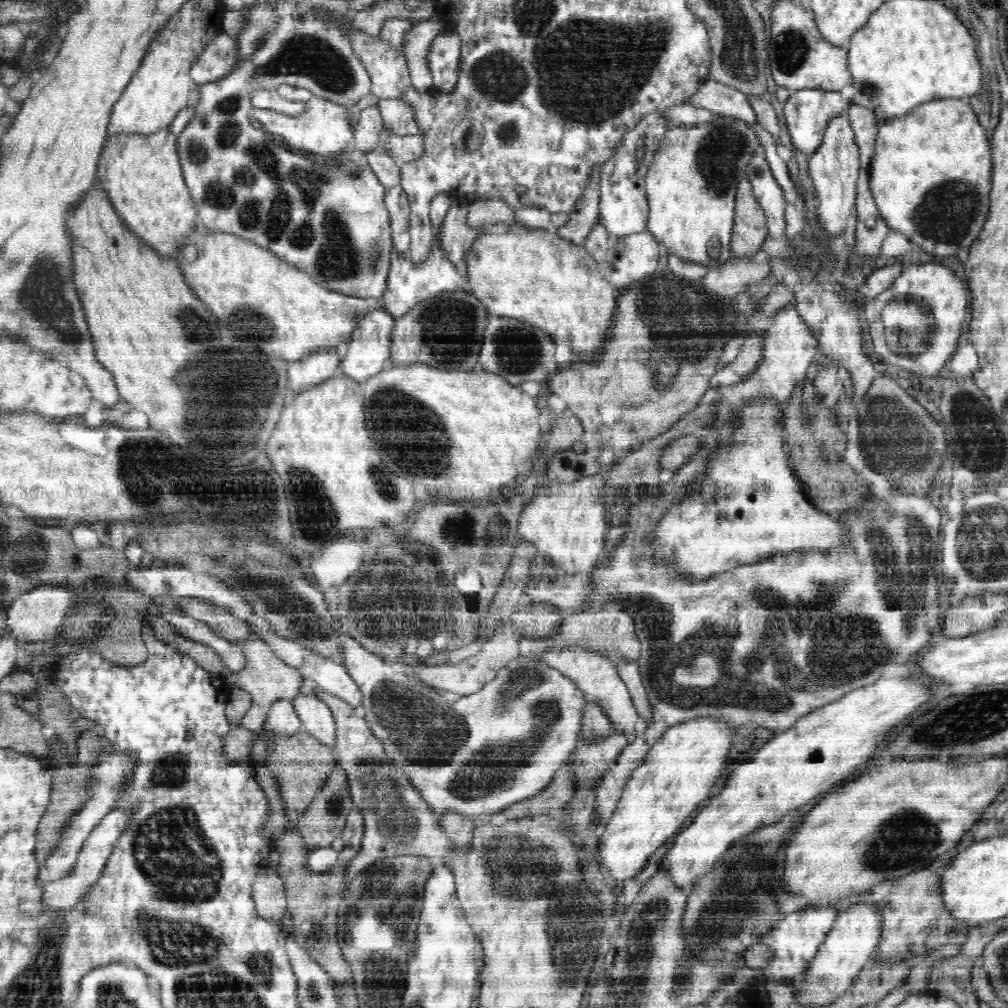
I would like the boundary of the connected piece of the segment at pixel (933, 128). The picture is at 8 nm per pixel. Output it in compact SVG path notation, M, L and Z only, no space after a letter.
M957 98L931 100L915 106L914 110L907 112L904 116L894 117L880 123L870 163L869 187L880 216L882 216L881 219L887 222L892 231L902 232L908 240L920 246L924 252L938 254L938 256L952 256L952 254L958 254L958 252L970 248L970 245L979 237L989 213L989 194L992 182L990 178L992 178L993 164L991 161L991 145L988 137L986 137L985 130L986 128L980 126L977 116L970 106L962 104L962 99Z

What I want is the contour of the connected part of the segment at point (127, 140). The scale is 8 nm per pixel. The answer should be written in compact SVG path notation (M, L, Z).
M169 127L152 134L122 132L122 134L108 135L95 172L96 183L104 190L115 211L123 220L123 225L141 238L144 244L168 259L174 259L176 252L187 244L186 240L190 232L198 226L197 210L185 183L177 153L178 135L172 134Z

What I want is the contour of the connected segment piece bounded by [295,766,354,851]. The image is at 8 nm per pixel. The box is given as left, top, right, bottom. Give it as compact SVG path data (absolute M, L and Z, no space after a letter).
M336 766L329 772L324 786L313 796L313 801L306 807L302 818L298 819L295 824L295 830L303 838L304 847L309 851L330 847L332 841L337 836L341 836L349 812L353 808L348 775L342 767Z

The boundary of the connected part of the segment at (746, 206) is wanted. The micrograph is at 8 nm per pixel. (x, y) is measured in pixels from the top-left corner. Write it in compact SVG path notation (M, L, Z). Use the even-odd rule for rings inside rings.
M746 178L738 184L733 223L731 255L738 258L755 255L767 237L768 227L765 212Z

